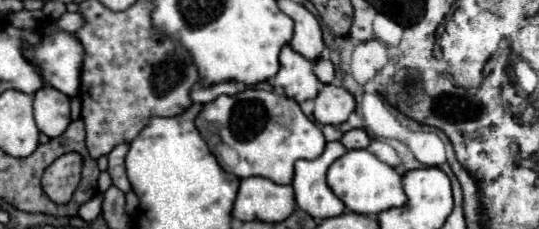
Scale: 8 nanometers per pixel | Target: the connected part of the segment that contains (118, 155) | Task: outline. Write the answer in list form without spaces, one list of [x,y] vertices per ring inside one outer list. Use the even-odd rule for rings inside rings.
[[[118,144],[110,154],[108,154],[108,172],[112,178],[112,184],[118,186],[122,192],[130,192],[130,182],[126,178],[126,166],[124,158],[128,152],[128,144]]]

